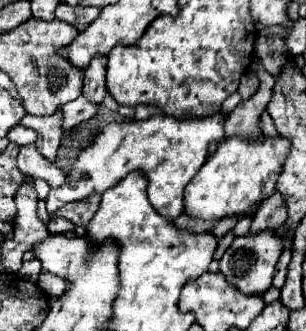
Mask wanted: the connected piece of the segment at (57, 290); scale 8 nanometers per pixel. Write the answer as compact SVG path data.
M42 272L40 274L40 280L38 280L38 286L40 290L46 294L46 296L62 296L66 290L68 290L68 282L60 276L52 276L48 272Z

